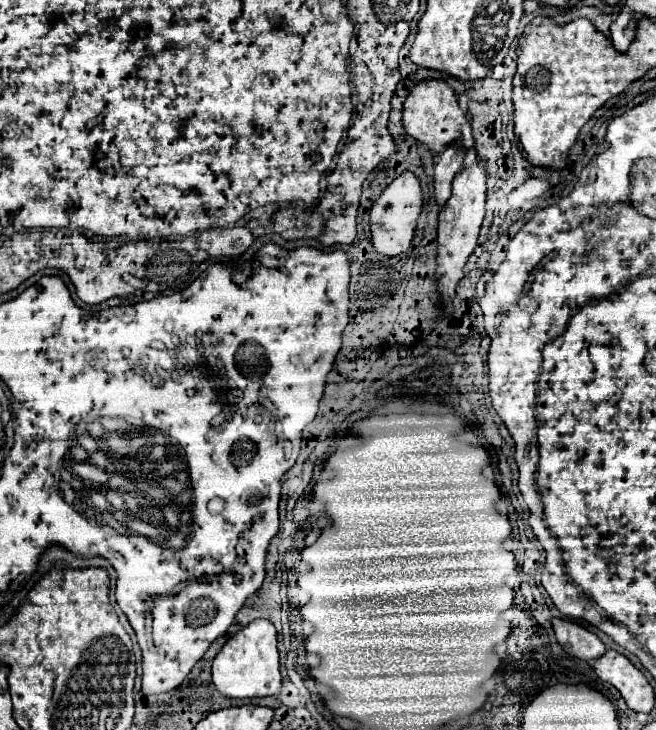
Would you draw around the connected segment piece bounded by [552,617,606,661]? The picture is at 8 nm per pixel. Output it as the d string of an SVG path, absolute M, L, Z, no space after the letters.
M554 617L552 619L552 629L556 633L556 639L558 643L562 645L562 649L582 661L592 661L592 659L598 659L604 655L606 647L604 643L588 629L580 627L578 623L574 621L568 621L568 619L558 619Z

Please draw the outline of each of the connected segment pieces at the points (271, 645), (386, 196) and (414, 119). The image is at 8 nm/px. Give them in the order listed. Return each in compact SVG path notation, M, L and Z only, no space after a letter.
M254 619L238 633L230 635L230 639L214 657L212 683L222 695L230 699L254 699L276 695L282 685L278 659L278 637L274 625L268 619Z
M406 171L400 177L396 177L396 181L392 181L388 185L386 191L380 195L368 211L370 239L374 245L374 238L376 238L376 253L380 253L384 257L396 257L396 255L408 251L410 241L414 237L414 229L416 229L416 221L418 221L420 211L422 211L420 183L410 171Z
M424 81L416 85L408 99L404 101L404 113L402 113L404 129L410 137L424 143L432 155L440 155L448 145L458 145L462 149L470 149L474 139L470 131L470 121L466 119L466 113L458 107L456 93L444 83L444 81Z

